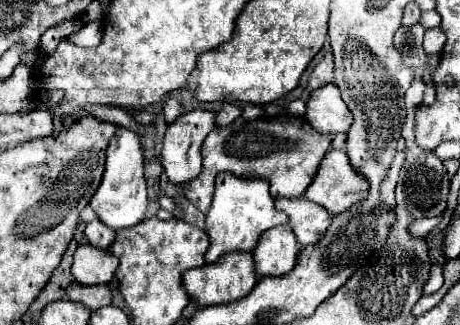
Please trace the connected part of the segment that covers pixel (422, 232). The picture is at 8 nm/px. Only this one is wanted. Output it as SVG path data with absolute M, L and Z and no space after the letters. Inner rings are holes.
M440 217L420 219L420 221L416 221L416 223L410 227L410 231L412 231L412 235L416 235L416 237L426 237L438 223L440 223Z

